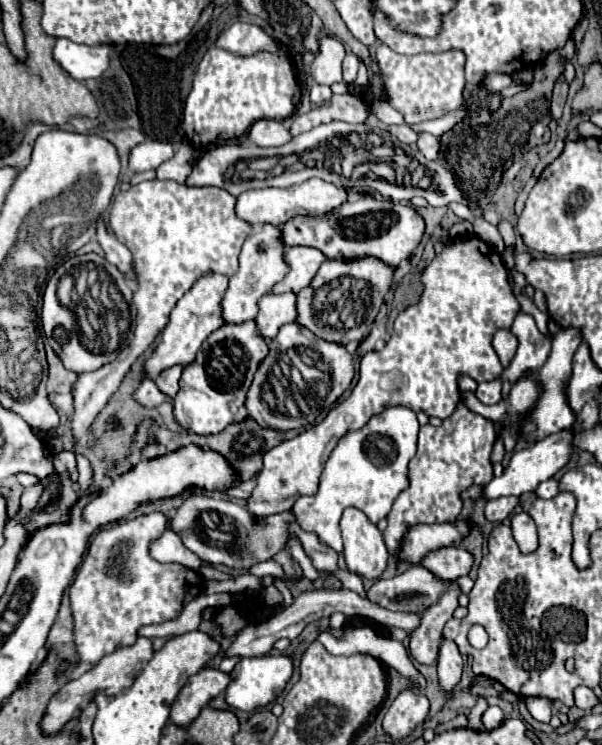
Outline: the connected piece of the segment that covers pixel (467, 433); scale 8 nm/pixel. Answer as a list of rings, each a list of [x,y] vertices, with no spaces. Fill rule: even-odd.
[[[459,403],[457,411],[443,419],[441,427],[423,425],[419,431],[417,455],[409,461],[409,487],[397,497],[393,509],[387,515],[387,529],[383,531],[385,545],[395,557],[401,537],[409,527],[417,523],[445,523],[455,521],[461,513],[461,493],[471,485],[485,485],[493,479],[493,467],[489,461],[491,447],[495,443],[495,427],[481,415],[469,411]]]

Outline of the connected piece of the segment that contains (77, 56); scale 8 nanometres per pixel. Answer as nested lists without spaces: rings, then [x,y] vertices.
[[[57,39],[53,57],[73,79],[95,79],[109,67],[109,45],[89,47],[69,39]]]

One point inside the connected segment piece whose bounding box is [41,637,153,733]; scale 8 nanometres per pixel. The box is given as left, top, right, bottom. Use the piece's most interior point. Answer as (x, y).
(115, 672)

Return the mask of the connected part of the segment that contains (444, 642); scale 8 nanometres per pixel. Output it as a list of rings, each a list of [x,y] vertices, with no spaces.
[[[445,637],[441,639],[437,665],[439,665],[439,685],[443,689],[443,695],[451,697],[451,691],[459,683],[463,671],[463,659],[455,641],[449,641]]]

